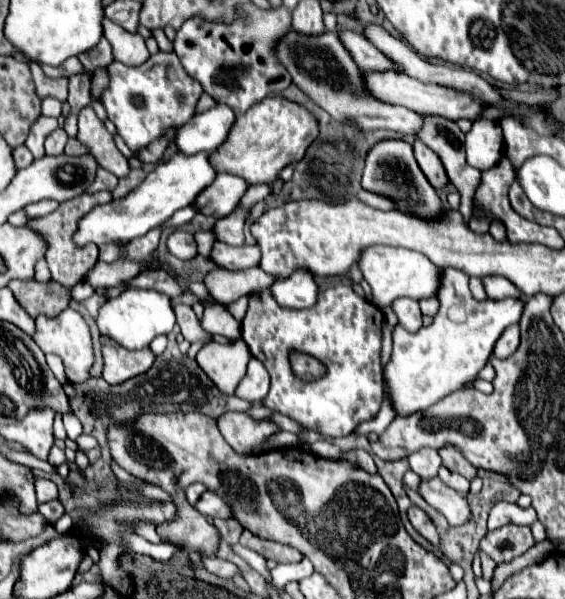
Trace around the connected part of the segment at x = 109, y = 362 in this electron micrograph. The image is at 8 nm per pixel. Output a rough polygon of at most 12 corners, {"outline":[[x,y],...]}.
{"outline":[[101,337],[101,375],[111,386],[143,374],[151,348],[125,350]]}

